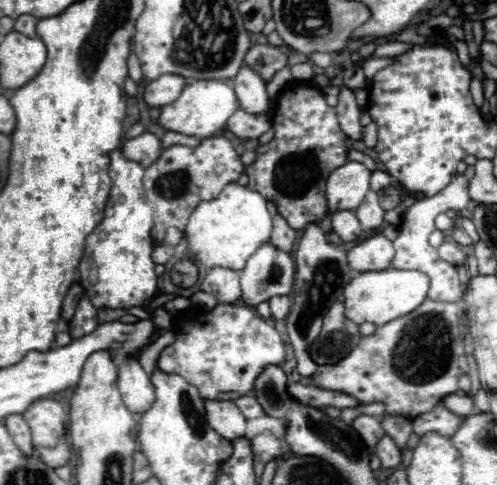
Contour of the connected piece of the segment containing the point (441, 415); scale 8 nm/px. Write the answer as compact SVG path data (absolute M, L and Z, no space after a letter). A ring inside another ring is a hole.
M436 405L436 409L416 417L412 421L412 427L414 427L414 433L420 437L430 431L444 435L444 437L452 437L452 433L456 431L456 425L460 425L460 421L462 421L462 417L450 413L444 405Z

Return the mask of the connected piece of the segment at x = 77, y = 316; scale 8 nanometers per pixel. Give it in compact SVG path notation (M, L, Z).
M88 297L80 299L80 303L76 307L76 313L74 313L74 317L72 317L72 321L68 325L70 325L70 337L72 339L84 337L84 335L92 333L98 327L96 307L90 303Z

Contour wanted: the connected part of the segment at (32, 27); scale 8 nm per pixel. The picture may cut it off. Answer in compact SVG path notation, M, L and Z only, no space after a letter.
M20 15L20 17L16 19L14 29L20 31L20 33L24 33L24 35L28 35L28 37L34 37L34 35L36 35L36 23L38 23L38 21L36 21L32 15Z

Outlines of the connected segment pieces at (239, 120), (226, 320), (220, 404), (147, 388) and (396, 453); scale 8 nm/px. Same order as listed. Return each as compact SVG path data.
M238 109L226 123L226 127L240 139L258 139L264 131L272 127L268 115L252 115L244 109Z
M218 303L210 311L194 311L190 323L184 329L176 329L174 343L162 349L156 365L164 373L182 375L190 385L198 389L202 399L238 399L254 391L254 381L268 365L280 365L282 361L284 361L282 335L268 321L264 321L248 305Z
M206 401L206 417L216 433L224 439L234 441L244 437L246 417L234 405L234 401Z
M132 357L122 361L118 367L118 389L124 405L132 413L144 413L156 401L150 377L142 369L142 365Z
M382 437L380 439L380 443L376 445L376 455L380 457L382 467L386 467L386 469L394 469L402 459L400 449L396 447L396 443L390 437Z

